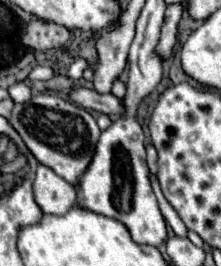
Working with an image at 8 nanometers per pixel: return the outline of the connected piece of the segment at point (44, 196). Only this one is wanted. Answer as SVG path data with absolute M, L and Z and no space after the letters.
M40 164L34 180L34 198L42 212L64 214L76 202L76 190L64 178L60 178L52 168Z

